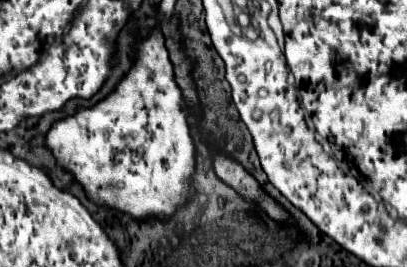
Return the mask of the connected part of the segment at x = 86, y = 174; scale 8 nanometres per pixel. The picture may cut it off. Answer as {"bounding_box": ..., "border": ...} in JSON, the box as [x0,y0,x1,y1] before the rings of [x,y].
{"bounding_box":[47,27,195,219],"border":[[[159,27],[137,47],[137,61],[129,75],[117,85],[117,89],[91,109],[79,109],[77,115],[57,121],[47,133],[47,147],[53,151],[57,161],[75,175],[85,187],[87,195],[95,203],[105,203],[119,211],[129,213],[135,219],[163,213],[169,217],[179,205],[191,195],[191,175],[195,149],[187,125],[187,107],[183,95],[173,77],[173,65],[163,45]]]}

